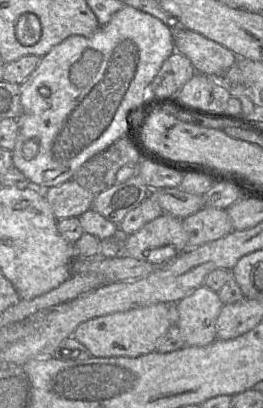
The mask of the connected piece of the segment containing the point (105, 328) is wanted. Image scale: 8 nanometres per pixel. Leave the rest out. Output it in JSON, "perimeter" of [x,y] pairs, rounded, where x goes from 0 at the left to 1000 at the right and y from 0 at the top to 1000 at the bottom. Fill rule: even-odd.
{"perimeter":[[[601,743],[346,782],[304,794],[274,826],[323,848],[350,875],[517,877],[586,863],[597,836],[654,794],[654,748]]]}

